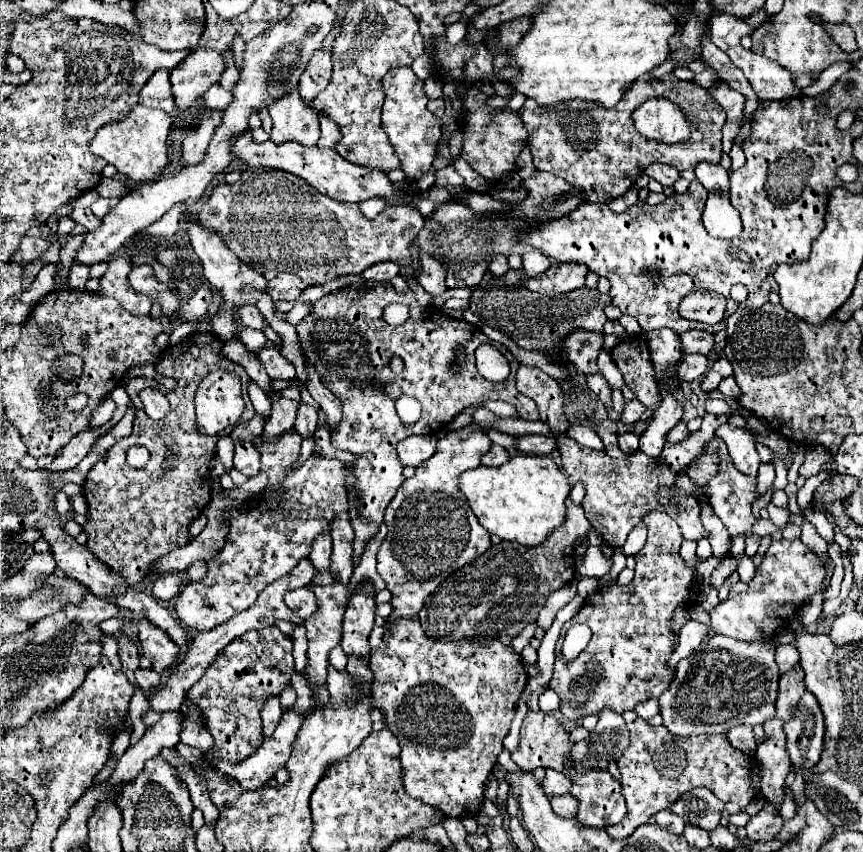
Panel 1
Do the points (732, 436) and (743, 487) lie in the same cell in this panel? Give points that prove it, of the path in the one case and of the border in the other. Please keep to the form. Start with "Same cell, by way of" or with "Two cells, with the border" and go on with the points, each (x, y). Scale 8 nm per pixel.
Two cells, with the border (714, 435), (723, 440), (735, 468), (740, 473), (746, 474), (748, 477), (757, 477)

